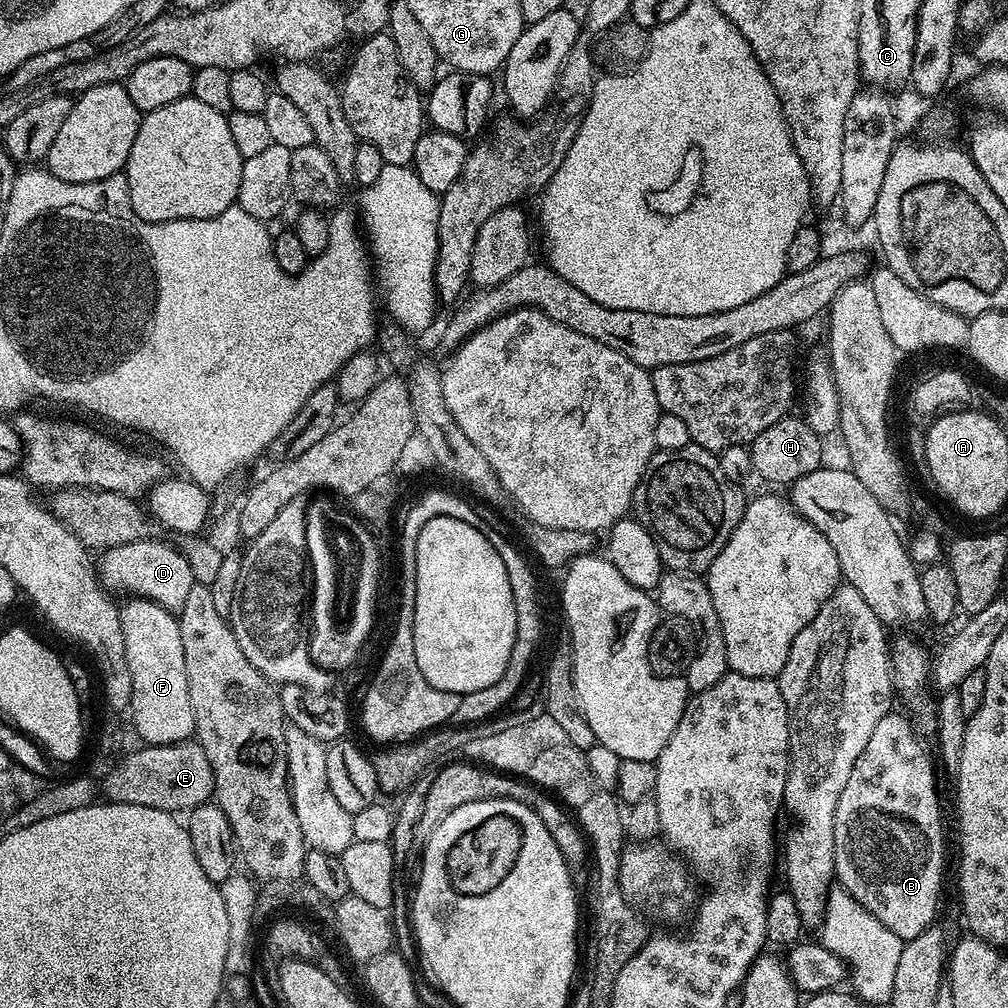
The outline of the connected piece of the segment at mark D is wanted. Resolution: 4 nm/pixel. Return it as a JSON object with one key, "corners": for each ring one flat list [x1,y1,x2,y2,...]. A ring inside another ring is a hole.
{"corners":[[161,538,151,540,135,540,122,546,114,546,103,553,98,560,98,575,101,584,109,593,125,592,128,598,152,600,158,606,169,610,179,610,186,602,186,594,190,594,192,585,192,567,184,557,183,551]]}

